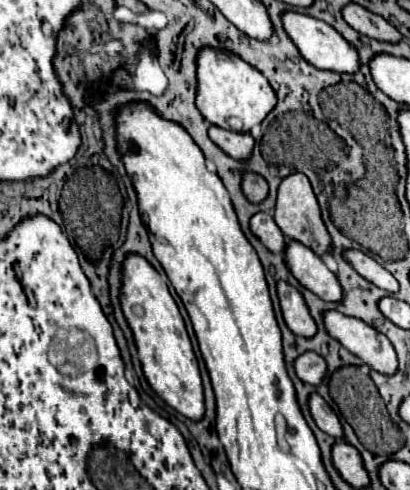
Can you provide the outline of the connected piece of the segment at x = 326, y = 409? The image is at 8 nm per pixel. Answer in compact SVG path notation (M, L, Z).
M317 392L309 394L307 404L309 404L309 412L311 412L315 424L317 424L323 432L327 432L329 436L335 436L335 438L337 438L337 436L343 436L343 430L341 430L341 424L339 424L337 414L331 410L331 406L329 406Z

